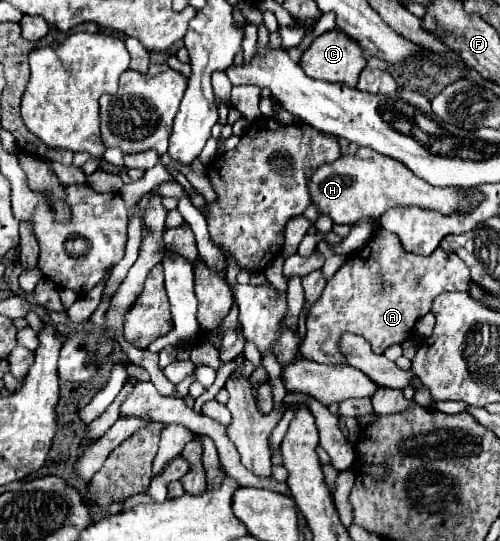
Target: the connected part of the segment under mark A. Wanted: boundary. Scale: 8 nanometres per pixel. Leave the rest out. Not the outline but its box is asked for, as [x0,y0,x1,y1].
[301,227,469,365]

